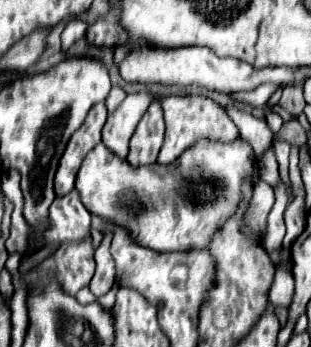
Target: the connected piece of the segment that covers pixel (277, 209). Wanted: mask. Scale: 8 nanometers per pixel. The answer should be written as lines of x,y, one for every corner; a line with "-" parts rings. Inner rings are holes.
280,179
280,183
274,187
274,205
270,209
270,215
268,215
268,227
266,227
266,235
262,239
262,247
266,251
272,251
276,247
282,245
282,239
284,239
284,233
286,233
286,227
284,227
284,209
286,209
286,203
288,203
288,193
286,193
286,185
284,181

